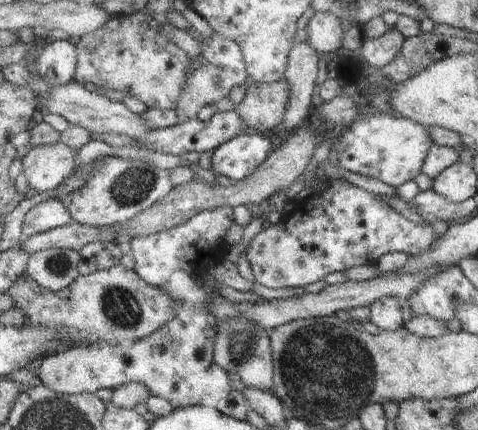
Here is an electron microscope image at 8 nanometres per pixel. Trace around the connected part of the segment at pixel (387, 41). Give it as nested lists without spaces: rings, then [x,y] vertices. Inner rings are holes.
[[[395,29],[384,31],[376,38],[362,39],[360,56],[368,66],[380,69],[398,54],[404,39]]]

